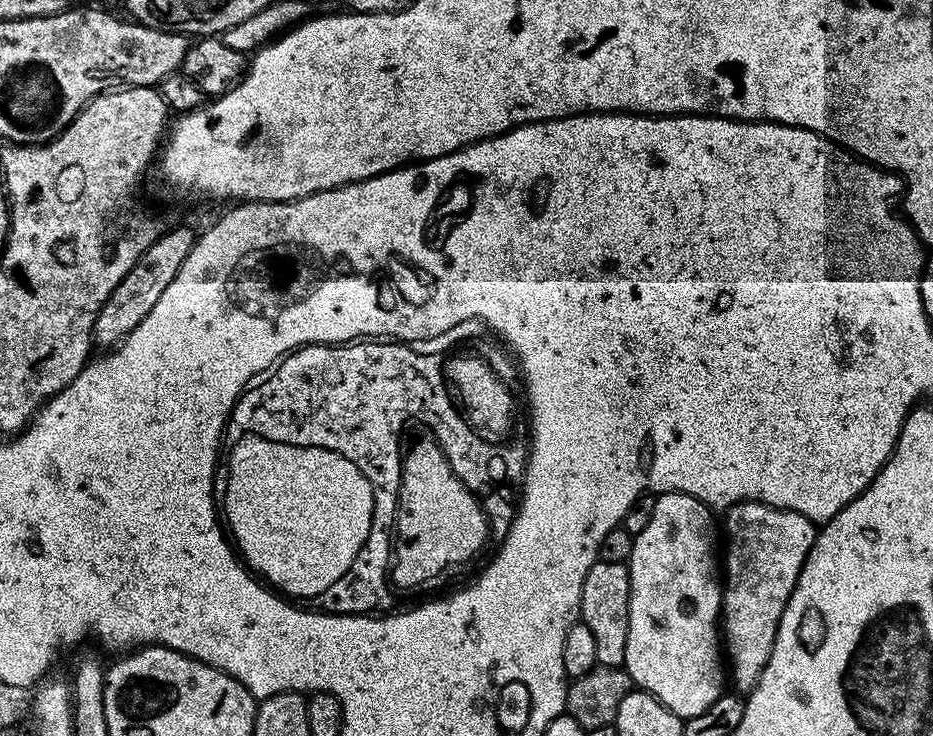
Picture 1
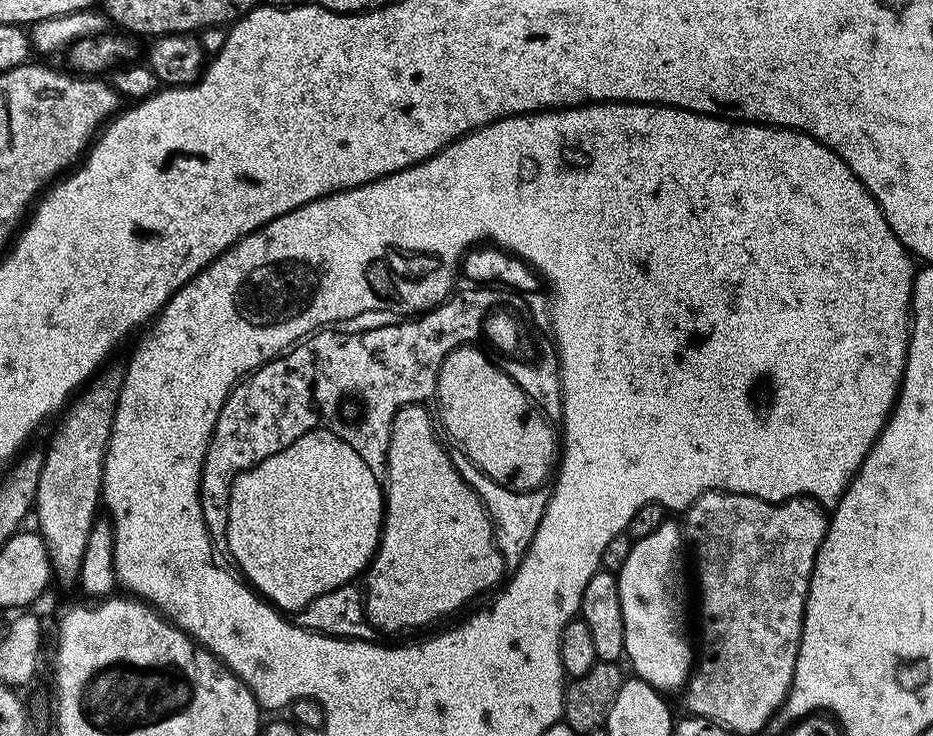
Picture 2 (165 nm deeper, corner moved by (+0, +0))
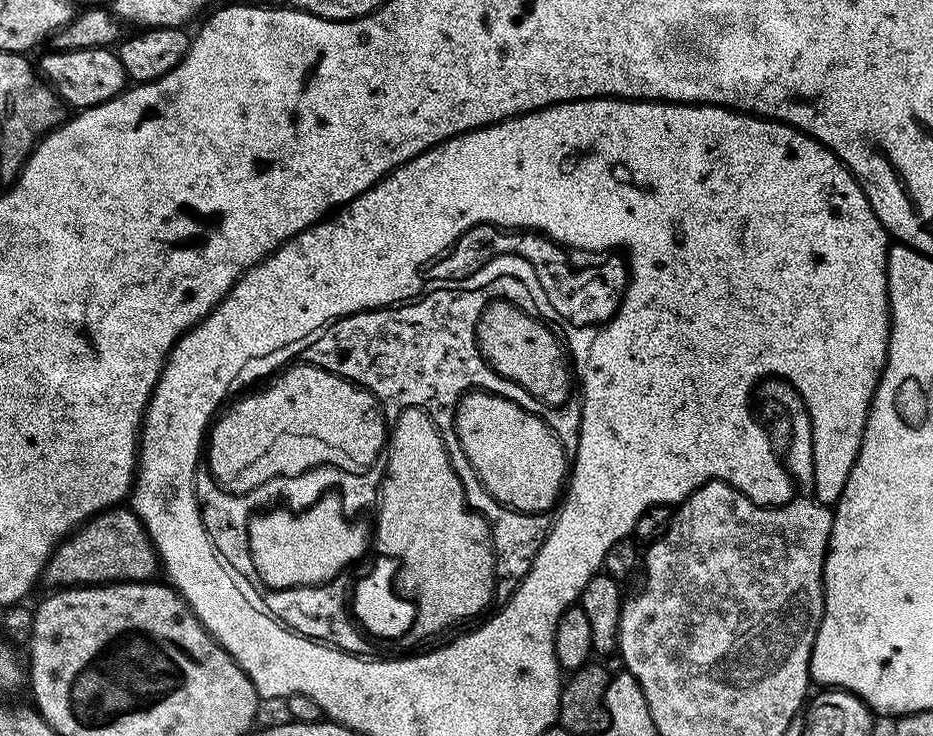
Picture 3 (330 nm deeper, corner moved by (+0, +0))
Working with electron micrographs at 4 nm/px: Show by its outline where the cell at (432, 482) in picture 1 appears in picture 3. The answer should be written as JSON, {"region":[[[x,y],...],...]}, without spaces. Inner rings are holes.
{"region":[[[406,408],[401,412],[398,419],[391,421],[390,424],[390,447],[386,452],[386,463],[382,468],[382,483],[378,488],[378,508],[380,504],[380,513],[376,516],[376,528],[374,524],[374,548],[382,557],[386,552],[396,552],[396,556],[404,556],[404,588],[408,592],[416,592],[420,596],[420,624],[416,624],[416,633],[409,633],[411,636],[424,636],[428,632],[442,630],[444,624],[449,621],[457,621],[461,617],[466,622],[471,621],[471,616],[476,616],[489,603],[494,600],[496,591],[496,554],[492,546],[492,530],[488,527],[488,521],[476,511],[468,502],[468,495],[464,492],[464,483],[460,481],[460,475],[454,470],[452,457],[446,450],[444,438],[437,428],[435,420],[432,419],[431,412],[425,412],[423,408]]]}

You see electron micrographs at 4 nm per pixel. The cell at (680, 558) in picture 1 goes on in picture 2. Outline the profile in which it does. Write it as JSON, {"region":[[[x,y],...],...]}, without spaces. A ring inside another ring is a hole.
{"region":[[[666,522],[654,530],[654,534],[646,534],[646,538],[635,541],[630,550],[630,558],[626,558],[626,566],[618,574],[620,597],[622,598],[622,622],[626,630],[624,656],[632,663],[632,668],[639,679],[650,686],[660,689],[665,694],[683,689],[694,667],[694,644],[688,641],[688,628],[684,625],[684,580],[680,577],[680,551],[686,548],[686,540],[682,535],[679,523]]]}

